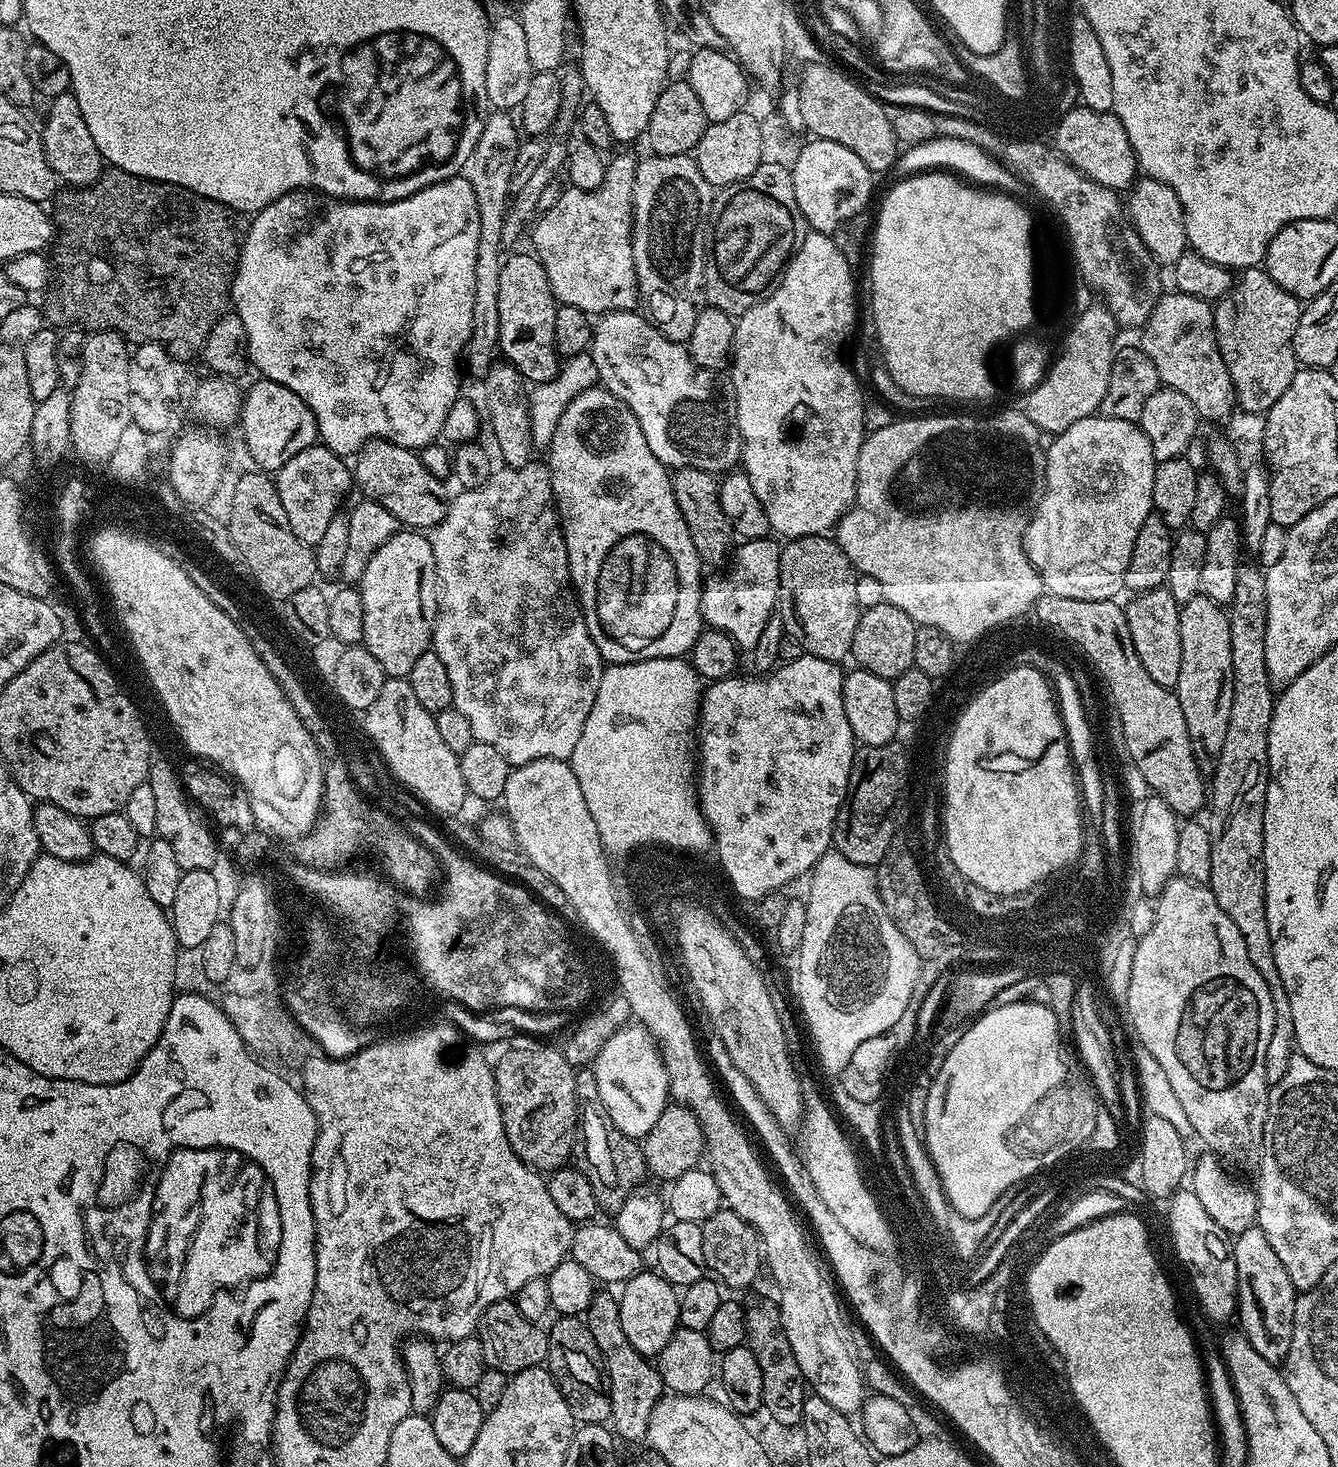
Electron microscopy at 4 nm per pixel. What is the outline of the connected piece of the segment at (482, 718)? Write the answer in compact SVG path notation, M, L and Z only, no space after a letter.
M533 462L521 468L504 466L501 469L501 472L500 469L493 471L492 477L481 488L457 491L457 496L453 495L447 505L444 520L431 529L436 583L440 585L440 605L436 611L431 647L446 665L446 675L450 677L452 707L469 720L470 730L474 730L474 741L494 746L511 766L542 758L571 761L574 746L578 746L578 738L582 738L582 726L586 718L590 718L590 706L594 706L594 698L598 698L598 682L602 682L606 661L598 654L594 638L590 638L584 611L580 609L580 601L576 599L572 587L564 531L560 528L560 516L556 513L552 499L552 479L547 463Z

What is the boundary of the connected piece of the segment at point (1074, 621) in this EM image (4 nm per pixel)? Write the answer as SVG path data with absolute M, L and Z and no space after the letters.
M1044 594L1036 602L1035 619L1061 628L1089 652L1111 684L1106 696L1116 707L1128 760L1141 771L1147 787L1161 796L1177 817L1195 817L1192 815L1206 804L1206 776L1195 760L1179 700L1173 689L1154 682L1146 666L1142 666L1138 650L1134 650L1134 638L1130 638L1127 611L1116 603L1115 599L1083 600Z

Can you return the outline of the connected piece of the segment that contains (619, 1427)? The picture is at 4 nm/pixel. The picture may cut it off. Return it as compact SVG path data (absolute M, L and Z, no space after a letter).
M597 1291L596 1297L588 1307L586 1321L594 1343L601 1352L605 1374L608 1376L610 1406L612 1407L610 1424L619 1439L621 1436L624 1440L643 1441L648 1435L650 1414L661 1396L665 1395L666 1389L657 1365L650 1362L649 1357L638 1354L638 1350L630 1346L626 1334L622 1334L622 1317L618 1314L620 1301L613 1293L611 1296L608 1292L611 1291Z

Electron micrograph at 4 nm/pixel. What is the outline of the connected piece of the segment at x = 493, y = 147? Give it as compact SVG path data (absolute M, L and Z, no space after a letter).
M493 111L484 121L483 134L479 144L472 152L469 164L463 167L463 175L473 186L474 198L477 199L479 216L479 240L477 261L474 268L474 305L471 336L467 340L462 357L467 373L482 380L495 363L499 349L498 334L498 287L499 275L503 264L500 252L504 250L501 242L502 222L505 220L510 203L510 184L513 168L522 143L517 121L507 111Z

